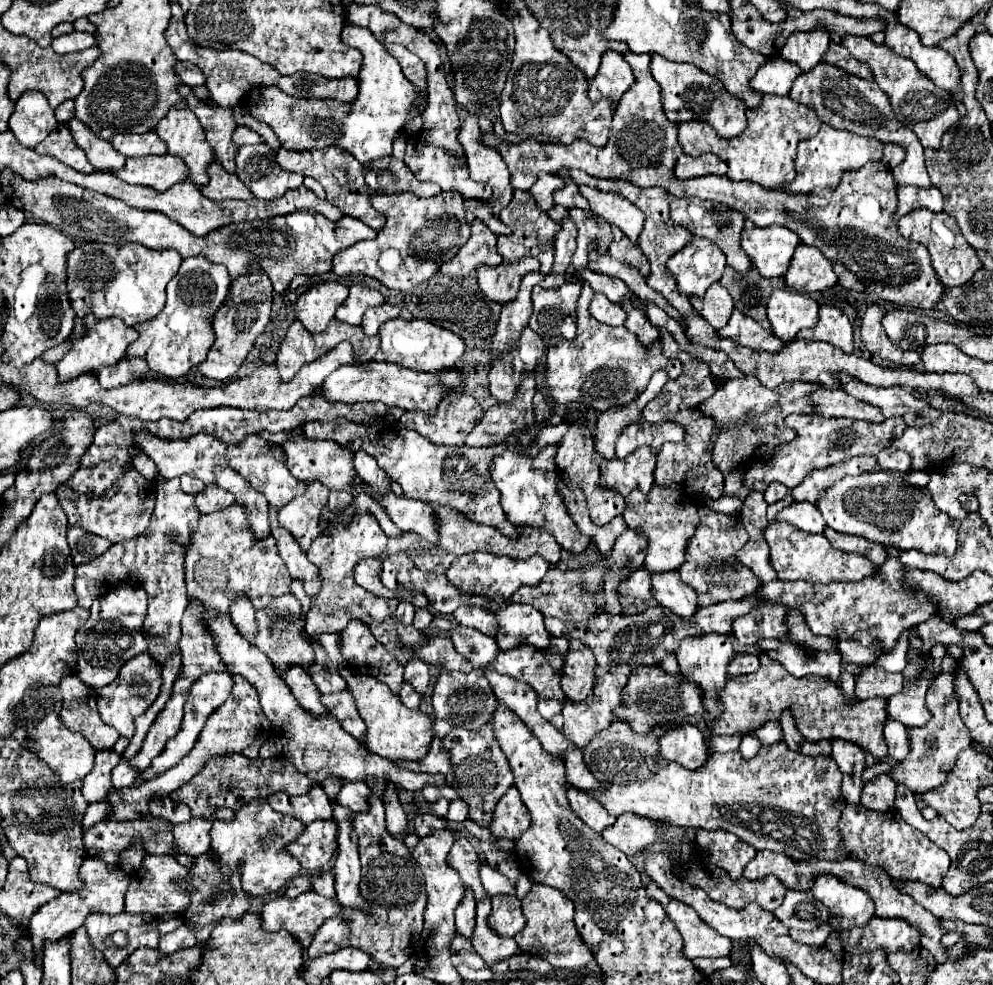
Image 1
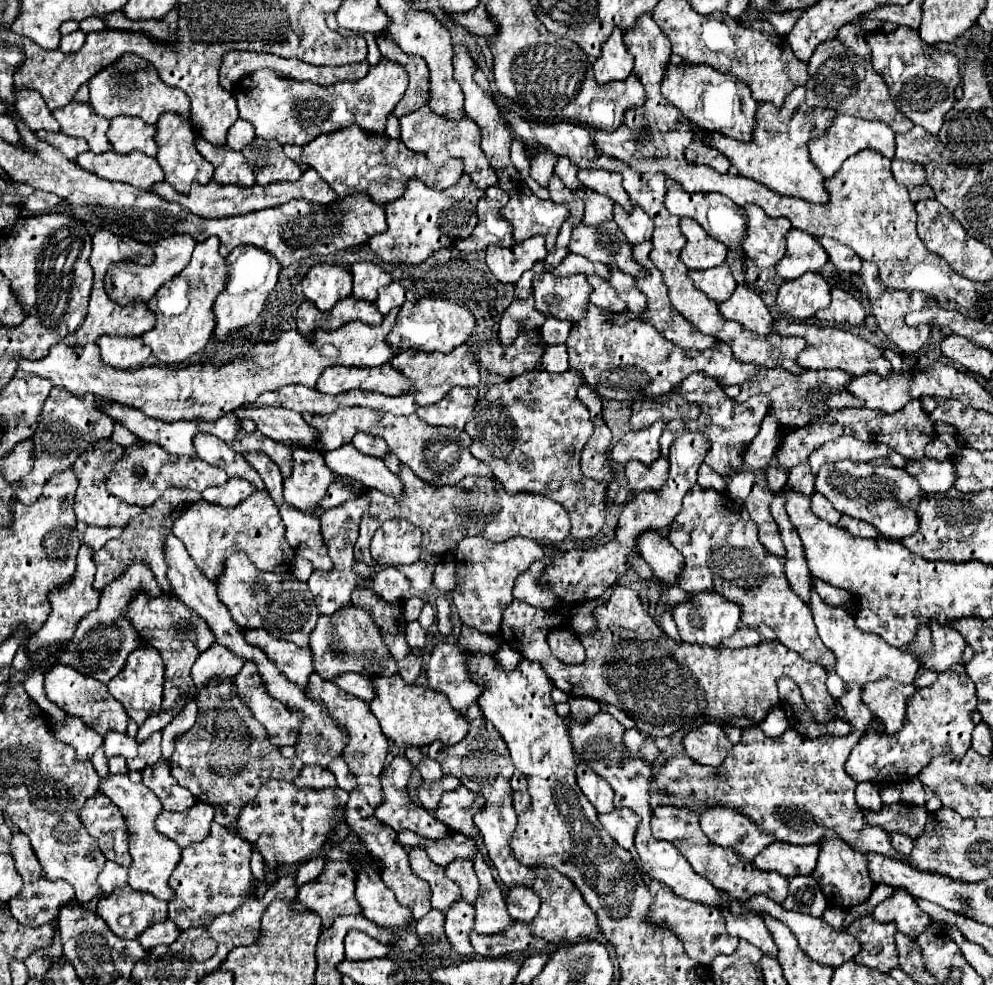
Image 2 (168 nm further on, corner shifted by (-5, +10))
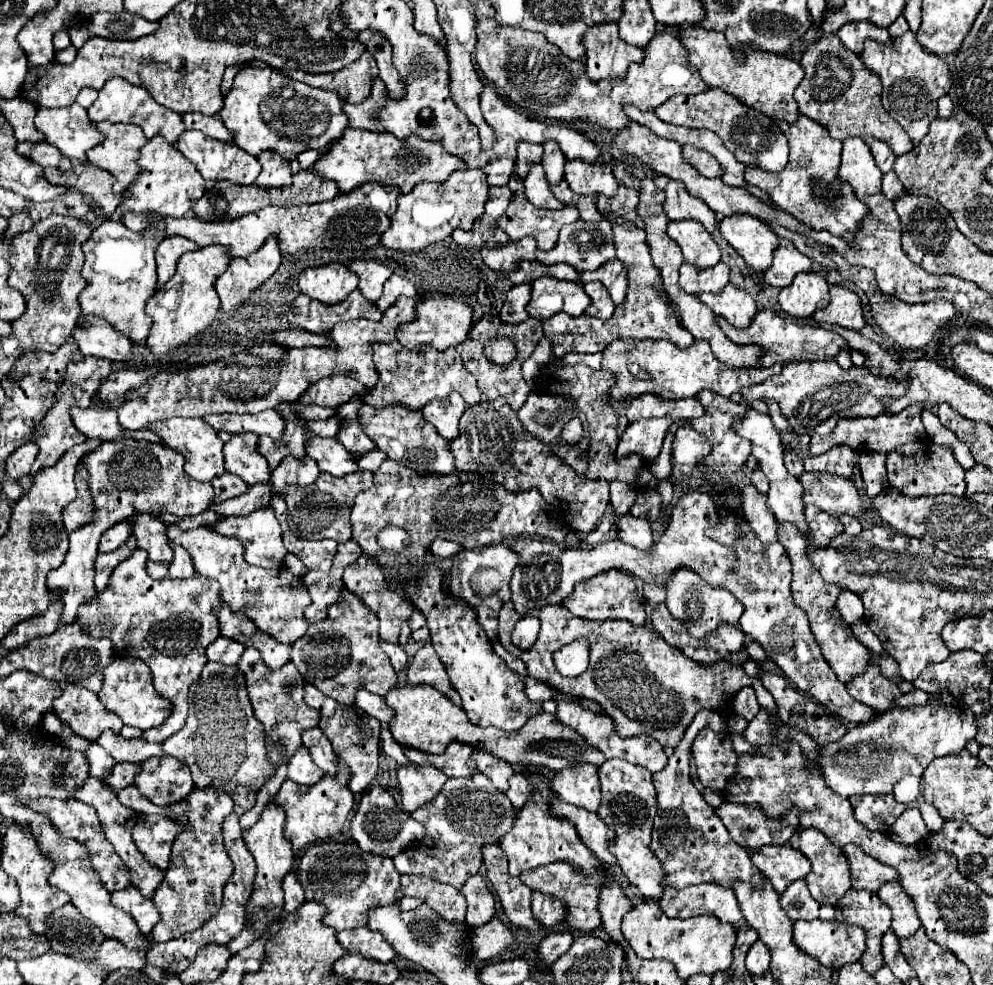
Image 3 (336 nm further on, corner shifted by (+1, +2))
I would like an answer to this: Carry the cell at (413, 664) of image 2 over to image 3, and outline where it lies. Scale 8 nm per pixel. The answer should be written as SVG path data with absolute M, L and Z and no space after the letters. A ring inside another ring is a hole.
M381 642L381 650L389 656L395 672L403 672L407 666L407 654L397 646L397 644L389 644L389 642Z

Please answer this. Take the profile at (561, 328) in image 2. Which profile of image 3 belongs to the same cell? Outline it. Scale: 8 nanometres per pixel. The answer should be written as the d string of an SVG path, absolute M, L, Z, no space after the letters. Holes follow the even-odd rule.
M611 220L613 226L613 242L617 248L617 258L627 266L627 300L621 308L615 310L615 314L609 320L601 318L589 318L579 316L571 318L565 314L557 314L549 320L543 320L543 332L545 338L551 342L551 352L561 358L565 352L581 352L581 354L593 354L603 352L607 344L613 340L669 340L677 348L689 348L695 338L691 332L687 332L679 320L669 302L663 298L663 286L661 276L653 264L649 244L645 240L645 232L637 232L637 228L625 228L621 226L621 220Z

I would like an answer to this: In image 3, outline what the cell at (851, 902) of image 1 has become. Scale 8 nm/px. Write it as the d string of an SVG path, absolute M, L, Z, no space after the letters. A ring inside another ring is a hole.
M807 828L805 832L795 832L793 838L789 840L789 844L797 850L801 850L809 860L811 860L811 872L805 878L811 896L819 902L819 904L831 904L835 906L837 900L841 896L845 896L847 890L851 890L851 872L849 872L849 862L843 854L843 848L835 846L833 842L829 842L825 836L821 836L821 832L817 832L815 828Z

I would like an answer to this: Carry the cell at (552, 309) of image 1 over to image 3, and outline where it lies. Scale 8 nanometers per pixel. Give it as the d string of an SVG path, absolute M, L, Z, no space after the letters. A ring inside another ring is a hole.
M537 278L531 284L531 300L527 304L527 312L531 318L537 320L547 320L559 312L577 318L589 304L591 300L585 294L583 286L569 280Z

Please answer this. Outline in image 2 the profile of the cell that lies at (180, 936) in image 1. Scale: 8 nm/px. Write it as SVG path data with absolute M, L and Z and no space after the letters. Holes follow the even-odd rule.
M165 920L165 922L159 922L159 924L153 924L151 928L147 928L147 932L143 932L143 936L139 936L139 944L145 948L145 950L151 950L159 944L173 944L179 936L179 930L175 928L175 924L171 920Z

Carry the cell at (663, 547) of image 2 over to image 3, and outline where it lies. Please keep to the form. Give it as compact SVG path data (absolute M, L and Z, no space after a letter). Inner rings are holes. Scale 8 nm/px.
M629 514L625 516L615 516L615 522L619 526L619 538L629 544L635 546L637 550L645 550L649 552L653 548L653 534L651 534L651 526L649 522L645 522L643 518L633 518Z

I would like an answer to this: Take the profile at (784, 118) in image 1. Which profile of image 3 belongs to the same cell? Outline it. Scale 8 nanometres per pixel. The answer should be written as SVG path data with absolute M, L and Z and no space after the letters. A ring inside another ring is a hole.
M799 114L797 122L777 122L779 130L789 142L789 162L781 172L765 172L759 166L745 166L745 182L749 186L761 188L775 206L789 212L797 220L805 222L813 230L827 230L845 240L853 240L853 232L861 216L865 216L865 206L853 196L849 184L837 180L837 170L841 164L841 140L829 136L823 124Z

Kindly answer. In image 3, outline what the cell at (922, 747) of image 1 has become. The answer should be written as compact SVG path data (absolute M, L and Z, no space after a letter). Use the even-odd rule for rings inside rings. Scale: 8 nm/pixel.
M941 690L937 694L931 694L929 702L923 706L893 708L883 716L877 716L875 720L857 724L841 740L827 744L821 750L813 744L807 734L793 730L787 724L781 724L777 738L771 738L771 722L765 710L759 710L759 714L749 722L743 736L749 744L757 746L771 742L779 744L781 740L797 740L805 756L821 764L821 770L825 772L825 782L839 796L851 798L857 794L889 794L893 790L893 784L905 774L921 776L921 772L929 766L933 758L961 752L965 744L975 738L975 732L977 722L967 704L963 700L957 700L953 694L949 696L947 690Z

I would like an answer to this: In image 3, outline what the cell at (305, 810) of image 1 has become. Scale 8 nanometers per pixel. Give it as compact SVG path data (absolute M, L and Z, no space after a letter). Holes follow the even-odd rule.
M301 746L295 756L289 760L289 780L293 782L319 782L325 774L321 772L321 768L317 768L317 764L313 764L309 750L305 746Z

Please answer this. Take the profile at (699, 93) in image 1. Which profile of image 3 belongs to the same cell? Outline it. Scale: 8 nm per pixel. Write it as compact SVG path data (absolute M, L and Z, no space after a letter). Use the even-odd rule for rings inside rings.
M709 88L693 96L673 96L665 104L657 106L655 114L667 124L715 132L743 164L753 164L769 172L781 172L781 168L785 168L787 164L789 146L785 144L785 136L781 136L781 130L777 132L775 122L769 116L741 104L741 100L737 100L733 94L727 94L721 88Z

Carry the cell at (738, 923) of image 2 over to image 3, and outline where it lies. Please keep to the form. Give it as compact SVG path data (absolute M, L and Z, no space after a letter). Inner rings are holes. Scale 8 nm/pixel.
M697 884L687 886L677 892L677 896L663 896L659 906L669 912L669 916L691 918L699 914L713 914L721 922L731 924L735 930L747 926L743 918L735 892L729 888L721 888L719 884Z

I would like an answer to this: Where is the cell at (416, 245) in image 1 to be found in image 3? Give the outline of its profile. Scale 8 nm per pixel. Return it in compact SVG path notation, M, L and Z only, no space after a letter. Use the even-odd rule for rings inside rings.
M457 170L445 184L421 182L409 194L399 194L397 212L391 226L381 236L381 244L397 252L421 252L453 234L455 228L471 230L473 222L483 214L483 204L489 198L489 184L481 170Z

